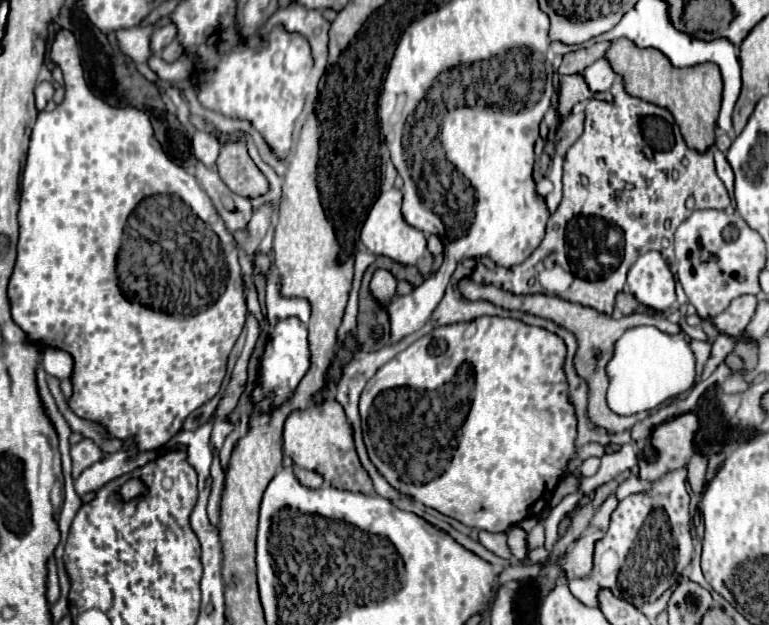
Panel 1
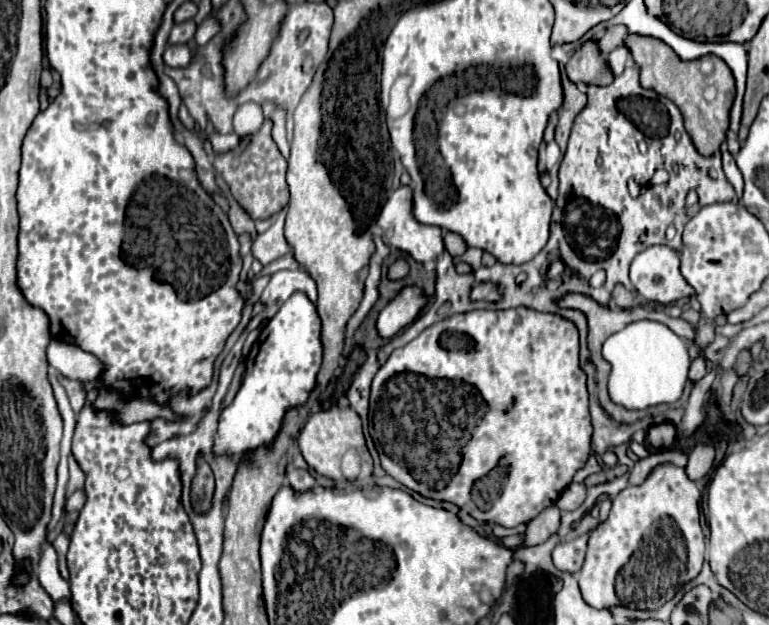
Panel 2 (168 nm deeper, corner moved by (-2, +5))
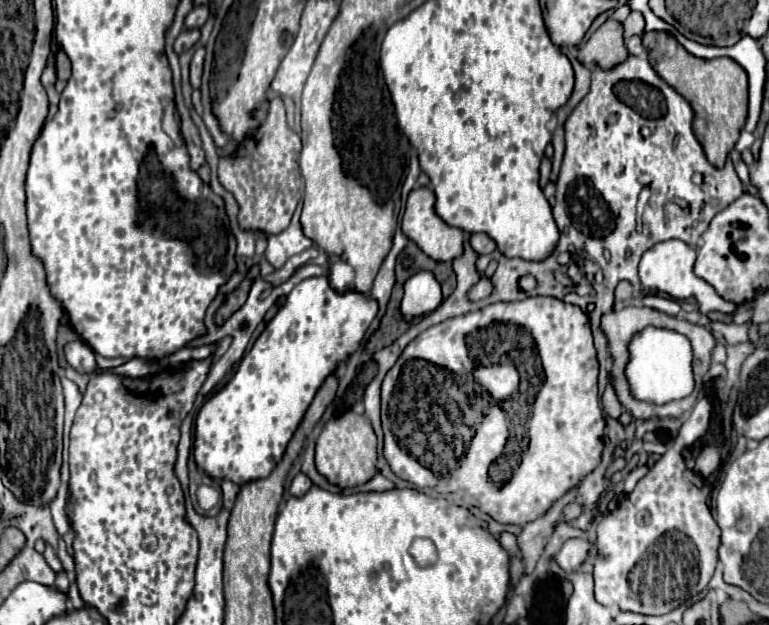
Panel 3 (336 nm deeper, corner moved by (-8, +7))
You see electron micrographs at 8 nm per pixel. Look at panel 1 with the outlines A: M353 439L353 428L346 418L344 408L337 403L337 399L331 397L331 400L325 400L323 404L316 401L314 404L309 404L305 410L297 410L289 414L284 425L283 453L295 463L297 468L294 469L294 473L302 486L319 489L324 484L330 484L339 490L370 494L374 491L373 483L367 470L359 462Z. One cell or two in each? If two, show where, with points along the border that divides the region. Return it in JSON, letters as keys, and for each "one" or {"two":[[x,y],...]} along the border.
{"A":{"two":[[297,468],[303,467],[315,471],[325,483]]}}

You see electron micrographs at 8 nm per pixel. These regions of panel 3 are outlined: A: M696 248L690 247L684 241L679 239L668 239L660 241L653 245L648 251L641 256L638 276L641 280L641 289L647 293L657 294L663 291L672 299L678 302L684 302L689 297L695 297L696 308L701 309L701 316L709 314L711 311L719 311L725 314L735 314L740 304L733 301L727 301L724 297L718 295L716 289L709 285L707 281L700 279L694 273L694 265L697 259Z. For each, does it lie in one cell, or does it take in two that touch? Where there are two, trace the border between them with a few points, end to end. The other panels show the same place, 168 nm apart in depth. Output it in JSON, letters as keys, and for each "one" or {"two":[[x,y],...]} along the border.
{"A":"one"}

